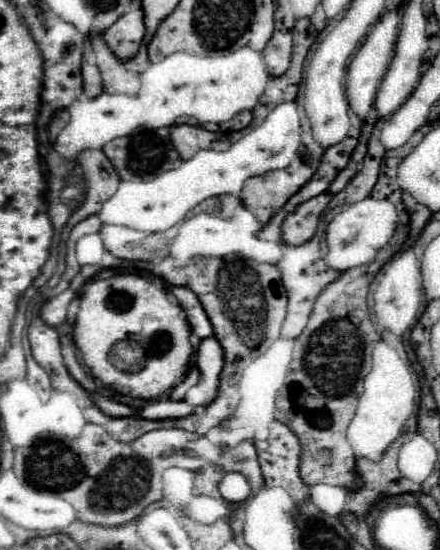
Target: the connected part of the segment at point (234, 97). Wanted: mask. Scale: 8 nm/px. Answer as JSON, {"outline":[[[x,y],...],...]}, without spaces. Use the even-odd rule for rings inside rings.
{"outline":[[[240,48],[234,54],[220,58],[204,58],[176,52],[156,64],[150,64],[150,68],[144,72],[142,90],[138,96],[110,94],[104,90],[104,85],[102,94],[96,98],[80,96],[80,100],[76,100],[68,108],[70,124],[60,132],[54,146],[64,158],[76,160],[76,174],[82,176],[82,168],[78,164],[80,150],[102,148],[106,142],[126,136],[138,126],[172,126],[178,116],[194,117],[200,124],[222,123],[234,118],[242,110],[254,108],[264,94],[266,82],[268,72],[264,68],[260,52],[252,48]]]}

